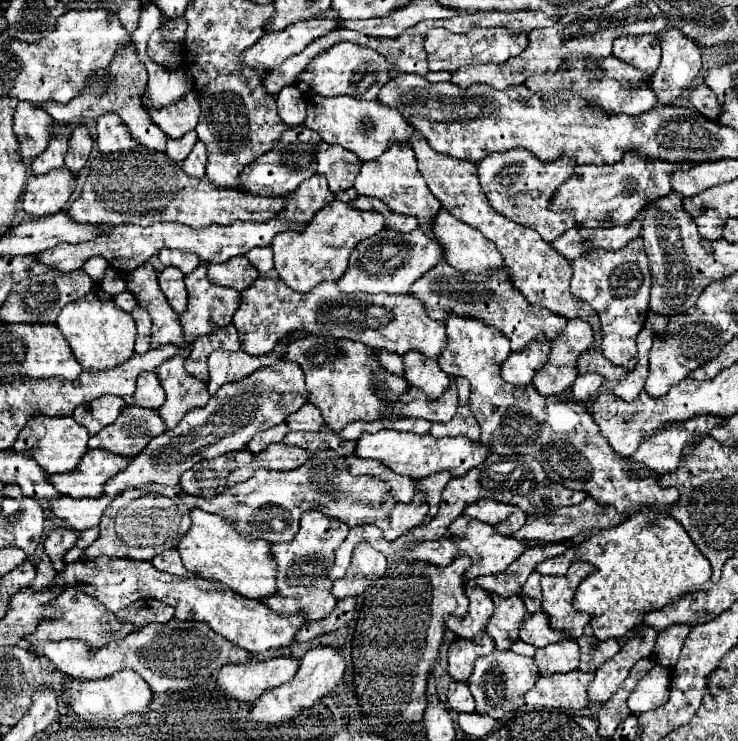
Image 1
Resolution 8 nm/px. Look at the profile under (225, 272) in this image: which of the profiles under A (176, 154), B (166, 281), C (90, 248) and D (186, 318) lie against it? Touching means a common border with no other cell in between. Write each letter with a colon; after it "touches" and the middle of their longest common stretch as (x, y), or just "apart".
A: apart
B: apart
C: touches (226, 260)
D: touches (219, 285)

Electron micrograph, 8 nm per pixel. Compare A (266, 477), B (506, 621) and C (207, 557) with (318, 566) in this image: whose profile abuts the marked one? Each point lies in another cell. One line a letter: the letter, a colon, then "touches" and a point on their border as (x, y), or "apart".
A: touches (302, 516)
B: apart
C: touches (275, 573)

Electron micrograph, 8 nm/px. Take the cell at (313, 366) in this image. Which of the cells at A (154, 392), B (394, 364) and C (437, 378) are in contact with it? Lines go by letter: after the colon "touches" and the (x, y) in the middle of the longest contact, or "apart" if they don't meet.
A: apart
B: touches (383, 365)
C: touches (406, 380)

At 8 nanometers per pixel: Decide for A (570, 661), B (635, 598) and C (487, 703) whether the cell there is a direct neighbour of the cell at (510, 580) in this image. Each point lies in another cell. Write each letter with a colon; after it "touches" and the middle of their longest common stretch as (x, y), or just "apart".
A: apart
B: touches (552, 557)
C: apart

